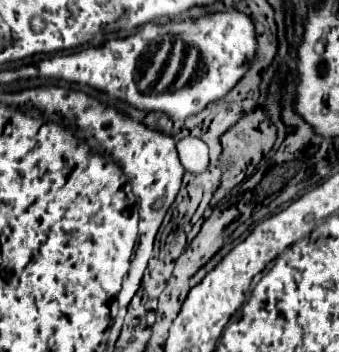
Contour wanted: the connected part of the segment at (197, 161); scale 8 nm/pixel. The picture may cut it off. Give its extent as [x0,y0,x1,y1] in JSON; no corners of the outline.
[176,137,208,173]

